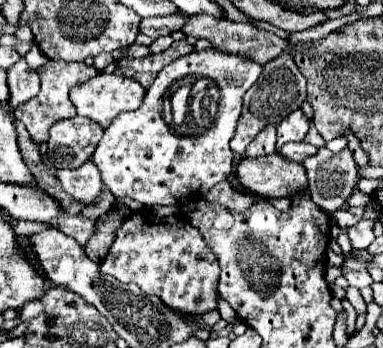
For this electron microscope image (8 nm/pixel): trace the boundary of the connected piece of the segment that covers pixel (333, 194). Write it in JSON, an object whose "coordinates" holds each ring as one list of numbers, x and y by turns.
{"coordinates":[[327,147,303,161,309,177,309,195,327,215,341,209,359,179,357,163,349,149,331,153]]}

